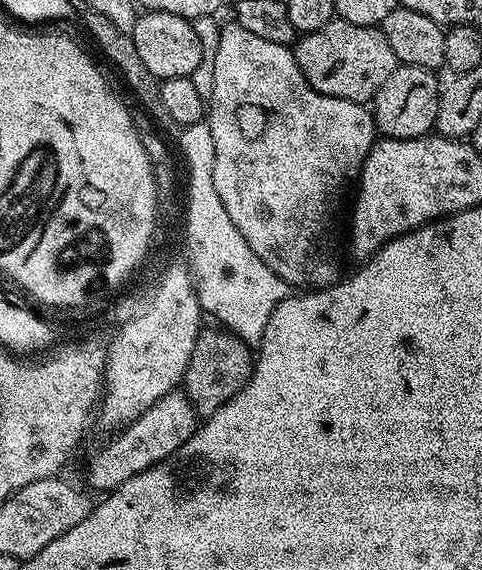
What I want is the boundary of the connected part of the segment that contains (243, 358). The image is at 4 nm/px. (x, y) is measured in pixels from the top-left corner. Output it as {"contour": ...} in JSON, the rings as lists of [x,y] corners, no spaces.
{"contour":[[[211,325],[208,331],[206,328],[199,332],[197,341],[193,345],[187,372],[183,375],[183,383],[196,412],[200,416],[206,417],[212,415],[217,409],[221,409],[221,405],[225,405],[225,401],[229,401],[251,380],[252,370],[252,348],[232,331]]]}

